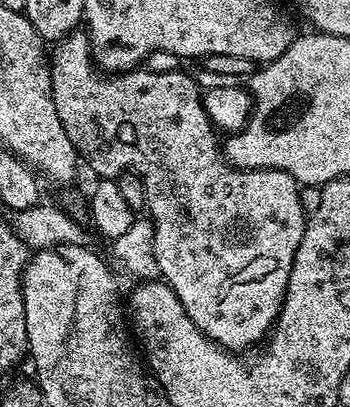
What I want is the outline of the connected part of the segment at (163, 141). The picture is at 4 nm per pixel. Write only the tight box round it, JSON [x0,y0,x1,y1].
[49,31,307,351]

